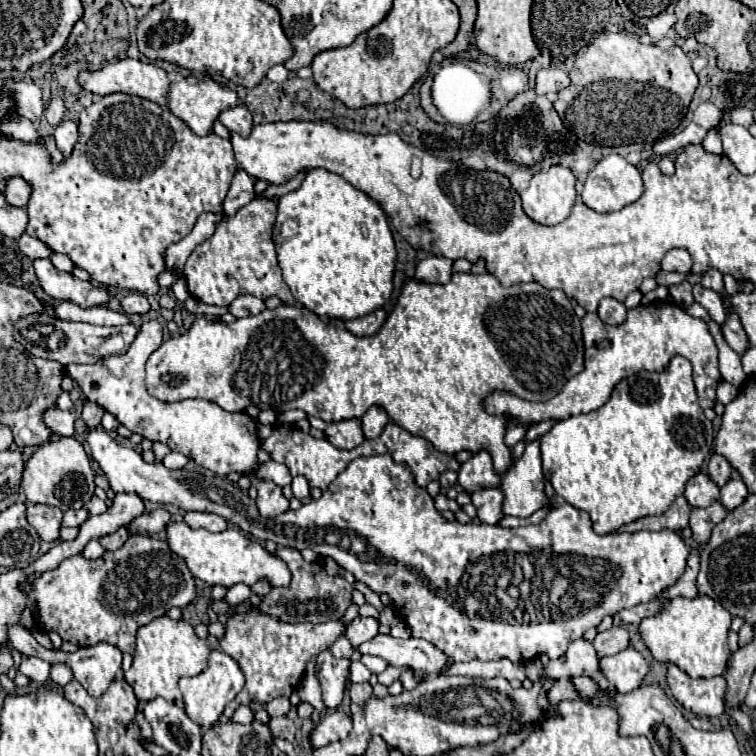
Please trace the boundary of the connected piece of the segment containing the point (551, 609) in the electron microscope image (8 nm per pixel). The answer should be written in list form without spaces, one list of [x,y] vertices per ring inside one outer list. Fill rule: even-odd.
[[[87,429],[87,431],[85,431],[85,441],[87,441],[87,443],[89,443],[89,447],[91,447],[91,457],[93,457],[93,461],[97,461],[97,463],[99,463],[99,467],[101,467],[101,469],[103,469],[103,473],[105,473],[105,477],[107,477],[107,481],[109,481],[109,485],[111,485],[111,489],[113,489],[113,491],[115,491],[115,493],[137,493],[137,495],[139,495],[139,497],[141,497],[141,499],[145,499],[145,501],[151,501],[151,503],[169,503],[169,505],[177,505],[177,507],[181,507],[181,509],[185,509],[185,511],[207,511],[207,513],[217,513],[217,515],[221,515],[221,517],[225,517],[225,519],[227,519],[227,521],[231,521],[231,523],[235,523],[235,525],[239,525],[239,527],[241,527],[241,529],[243,529],[243,531],[245,531],[245,533],[249,533],[249,535],[253,535],[253,537],[257,537],[257,539],[263,539],[263,541],[267,541],[267,539],[271,539],[271,541],[275,541],[275,543],[277,543],[277,545],[279,545],[279,547],[293,547],[293,549],[305,549],[305,547],[309,547],[309,549],[313,549],[313,551],[315,551],[315,553],[319,553],[319,555],[325,555],[325,557],[333,557],[333,559],[335,559],[335,561],[337,561],[337,563],[339,563],[339,565],[341,565],[341,567],[343,567],[343,569],[347,569],[347,571],[351,571],[351,573],[353,573],[353,575],[355,575],[355,579],[359,579],[359,581],[363,581],[363,583],[365,583],[365,585],[367,585],[367,587],[369,587],[369,589],[371,589],[371,591],[375,591],[375,593],[377,593],[377,595],[381,595],[381,593],[387,593],[387,595],[389,595],[389,597],[391,597],[391,601],[393,601],[393,603],[395,603],[395,607],[397,607],[397,611],[399,611],[399,615],[405,615],[405,623],[407,623],[407,625],[409,625],[409,627],[411,627],[411,631],[413,631],[413,637],[421,637],[421,639],[425,639],[425,641],[429,641],[429,643],[433,643],[433,645],[435,645],[435,647],[437,647],[437,649],[441,649],[441,651],[443,651],[443,653],[445,653],[445,655],[447,655],[447,657],[449,657],[449,663],[461,663],[461,661],[473,661],[473,659],[479,659],[479,661],[493,661],[493,659],[501,659],[501,657],[507,657],[507,659],[511,659],[511,661],[513,661],[513,663],[529,663],[529,661],[533,661],[533,659],[537,659],[537,657],[539,657],[539,655],[541,655],[541,653],[545,653],[545,655],[547,655],[547,657],[549,657],[549,659],[559,659],[559,657],[561,657],[561,655],[563,655],[563,653],[565,653],[565,649],[567,649],[567,645],[569,645],[569,643],[571,643],[571,641],[575,641],[575,639],[579,639],[579,637],[581,637],[581,635],[583,635],[583,633],[585,633],[585,631],[587,631],[587,629],[591,629],[591,627],[597,627],[597,625],[599,625],[599,623],[601,623],[601,619],[603,619],[603,617],[605,617],[605,615],[615,615],[615,613],[617,613],[617,611],[621,611],[621,609],[625,609],[625,607],[627,607],[627,605],[637,605],[637,603],[645,603],[645,601],[653,601],[653,599],[657,599],[657,597],[659,597],[659,593],[661,593],[661,591],[663,591],[663,589],[665,589],[665,587],[669,587],[669,585],[673,585],[673,583],[675,583],[675,581],[677,581],[677,579],[679,579],[679,577],[681,577],[681,573],[683,573],[683,569],[685,569],[685,563],[687,563],[687,555],[689,555],[689,549],[687,549],[687,545],[685,545],[685,543],[683,543],[683,539],[681,539],[681,535],[679,535],[679,533],[675,533],[675,531],[659,531],[659,533],[653,533],[653,531],[637,531],[637,533],[609,533],[609,535],[603,535],[603,537],[601,537],[601,535],[597,535],[597,533],[595,533],[595,531],[593,531],[593,527],[591,527],[591,519],[589,519],[589,515],[587,515],[587,513],[583,513],[583,511],[579,511],[579,509],[575,509],[575,507],[571,507],[571,505],[567,505],[567,503],[565,503],[565,505],[559,505],[559,507],[555,507],[555,509],[553,509],[553,511],[551,511],[551,513],[549,513],[549,515],[547,515],[547,517],[545,517],[545,519],[543,519],[543,521],[541,521],[541,523],[539,523],[539,525],[529,525],[529,527],[515,527],[515,529],[507,529],[507,527],[501,527],[501,525],[485,525],[485,523],[479,523],[479,525],[475,525],[475,523],[467,523],[467,525],[461,525],[461,523],[459,523],[459,521],[447,521],[447,519],[443,519],[443,515],[441,515],[441,513],[439,513],[439,511],[437,511],[437,509],[435,509],[435,505],[433,505],[433,497],[431,497],[431,495],[429,495],[429,493],[427,493],[427,489],[423,489],[423,487],[417,487],[417,485],[415,485],[415,481],[413,481],[413,475],[411,475],[411,469],[409,469],[409,467],[407,467],[407,465],[401,465],[401,463],[395,463],[395,461],[393,461],[393,459],[391,459],[391,457],[389,457],[389,455],[373,455],[373,457],[357,457],[357,459],[355,459],[355,461],[351,461],[351,463],[349,463],[349,465],[347,465],[347,469],[345,469],[345,471],[343,471],[343,473],[339,473],[339,475],[337,475],[337,479],[335,479],[335,481],[333,481],[333,483],[331,483],[331,485],[329,485],[329,489],[327,489],[327,491],[325,491],[325,493],[323,493],[323,495],[321,495],[321,497],[319,497],[319,499],[317,499],[317,501],[311,501],[311,503],[309,503],[309,505],[303,505],[303,507],[301,507],[301,509],[297,509],[297,511],[285,511],[285,513],[281,513],[281,515],[277,515],[277,517],[275,517],[275,519],[265,519],[265,517],[261,517],[261,515],[259,515],[259,513],[257,513],[257,505],[255,505],[255,501],[253,501],[253,499],[251,499],[251,497],[249,497],[249,495],[247,495],[247,493],[243,493],[243,491],[241,491],[241,489],[239,489],[239,485],[237,485],[237,483],[231,483],[231,481],[229,481],[229,479],[227,479],[227,477],[219,477],[219,475],[215,475],[215,473],[213,473],[213,471],[207,471],[207,469],[205,469],[205,471],[203,471],[203,469],[197,469],[197,467],[195,467],[195,471],[191,471],[191,469],[185,469],[185,467],[183,467],[183,469],[177,469],[177,471],[171,471],[171,469],[165,469],[165,467],[163,467],[163,463],[153,463],[153,465],[151,465],[151,463],[145,463],[145,461],[143,461],[143,457],[141,457],[141,453],[139,453],[139,451],[135,451],[135,449],[131,449],[131,447],[121,447],[121,445],[119,445],[119,443],[115,443],[115,441],[113,441],[113,439],[111,439],[111,437],[109,437],[109,435],[107,435],[107,433],[105,433],[105,431],[101,431],[101,429]],[[509,551],[513,551],[513,553],[517,553],[517,555],[521,555],[521,561],[519,561],[519,565],[521,565],[521,571],[523,571],[523,579],[521,579],[521,583],[519,583],[519,585],[517,585],[517,589],[519,589],[519,591],[523,591],[523,593],[527,593],[527,591],[529,591],[529,589],[531,589],[531,591],[533,591],[533,601],[531,601],[531,595],[529,595],[529,599],[527,599],[527,601],[525,601],[525,599],[517,599],[517,605],[511,605],[511,609],[505,609],[505,611],[495,611],[495,617],[493,617],[493,615],[491,615],[491,611],[487,611],[487,615],[477,615],[477,613],[475,613],[475,611],[471,611],[471,613],[469,613],[469,611],[467,611],[467,609],[465,609],[465,605],[463,605],[463,603],[461,603],[461,599],[457,599],[457,603],[459,603],[459,609],[457,609],[457,603],[455,603],[455,605],[453,605],[453,601],[449,601],[449,597],[453,597],[453,593],[457,593],[457,585],[459,585],[459,581],[461,581],[461,573],[463,573],[463,571],[465,571],[465,567],[467,567],[467,563],[473,563],[473,561],[477,561],[477,559],[479,559],[479,557],[483,557],[483,555],[489,555],[489,553],[509,553]]]

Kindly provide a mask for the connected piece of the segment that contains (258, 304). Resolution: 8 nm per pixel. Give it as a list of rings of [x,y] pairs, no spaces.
[[[241,295],[227,309],[233,317],[247,317],[247,315],[261,313],[265,309],[265,303],[253,295]]]

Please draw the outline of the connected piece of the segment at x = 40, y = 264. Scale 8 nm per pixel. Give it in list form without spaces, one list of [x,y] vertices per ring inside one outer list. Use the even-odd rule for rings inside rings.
[[[35,259],[33,267],[43,291],[57,301],[73,301],[81,307],[95,307],[109,299],[105,289],[91,281],[81,281],[71,273],[57,271],[49,259]]]

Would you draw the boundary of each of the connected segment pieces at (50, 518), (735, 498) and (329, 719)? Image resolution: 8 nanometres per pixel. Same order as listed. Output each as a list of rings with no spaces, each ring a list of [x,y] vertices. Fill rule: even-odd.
[[[29,505],[27,521],[37,529],[43,541],[57,541],[61,533],[63,511],[51,505]]]
[[[729,479],[729,481],[721,487],[721,503],[723,503],[723,507],[727,507],[727,509],[731,511],[731,509],[739,507],[739,505],[745,501],[747,493],[749,493],[749,491],[747,491],[747,487],[745,487],[743,481],[733,481],[733,479]]]
[[[333,711],[329,715],[325,715],[319,723],[319,727],[313,731],[311,735],[311,747],[317,749],[317,747],[323,747],[323,745],[329,745],[333,741],[341,741],[345,737],[349,737],[353,729],[353,721],[349,715],[341,713],[341,711]]]

